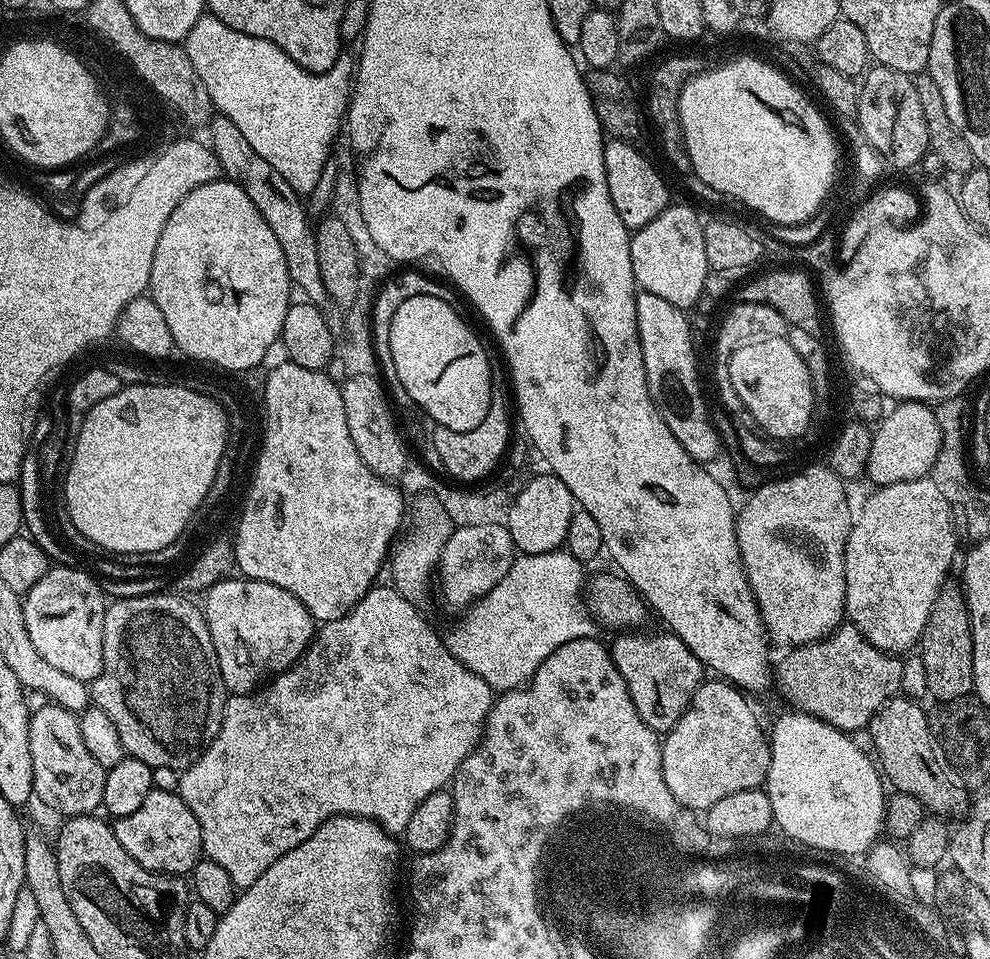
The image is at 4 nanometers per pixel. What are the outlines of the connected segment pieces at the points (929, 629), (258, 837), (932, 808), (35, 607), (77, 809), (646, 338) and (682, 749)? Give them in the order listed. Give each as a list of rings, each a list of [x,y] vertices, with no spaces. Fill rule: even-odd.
[[[945,583],[941,588],[934,606],[930,610],[930,618],[924,627],[924,633],[920,636],[918,654],[926,666],[927,695],[933,696],[936,702],[965,699],[973,691],[972,675],[974,674],[974,646],[972,645],[972,627],[970,626],[970,614],[968,613],[968,599],[964,597],[963,587]]]
[[[373,586],[366,595],[342,618],[327,621],[324,628],[315,633],[308,649],[300,656],[292,667],[271,677],[255,692],[232,694],[225,699],[224,717],[218,734],[210,742],[210,746],[186,770],[186,786],[179,789],[182,802],[194,810],[194,818],[198,818],[198,826],[202,826],[202,842],[204,843],[204,856],[218,862],[226,874],[234,881],[237,889],[249,888],[282,854],[294,850],[294,846],[302,846],[322,822],[331,816],[361,816],[367,820],[374,820],[388,832],[402,834],[406,830],[406,822],[418,810],[418,805],[430,794],[443,792],[451,785],[458,766],[471,752],[476,751],[476,746],[484,734],[484,721],[488,719],[494,689],[474,670],[466,670],[454,654],[450,654],[445,637],[440,636],[428,625],[428,620],[419,612],[417,605],[407,600],[395,586],[380,588]]]
[[[904,694],[893,696],[874,714],[866,732],[872,735],[871,751],[878,761],[878,767],[895,791],[914,794],[924,809],[936,818],[960,818],[967,813],[970,790],[961,782],[958,774],[954,774],[946,762],[946,756],[942,754],[942,748],[938,742],[934,742],[929,713],[926,708],[924,712],[920,702]]]
[[[56,564],[24,594],[23,617],[30,640],[50,666],[90,684],[102,672],[102,630],[108,602],[101,583],[86,572]]]
[[[49,702],[29,715],[28,729],[35,799],[61,812],[64,818],[95,813],[104,803],[102,790],[106,769],[90,755],[90,750],[86,750],[86,738],[82,738],[79,715]]]
[[[637,291],[636,325],[642,346],[642,362],[646,366],[646,382],[658,414],[670,426],[670,434],[682,442],[690,458],[707,462],[722,452],[720,435],[712,424],[710,407],[700,389],[696,373],[696,348],[692,345],[692,328],[688,325],[685,309],[665,302],[658,294]]]
[[[708,678],[704,683],[698,686],[698,690],[694,694],[694,698],[690,702],[688,709],[682,714],[682,718],[678,718],[678,722],[663,737],[660,749],[662,750],[662,774],[666,778],[666,786],[670,787],[670,794],[674,794],[674,798],[678,798],[678,802],[684,808],[693,810],[707,810],[710,806],[714,806],[714,802],[722,802],[722,798],[727,798],[729,794],[738,794],[742,790],[750,790],[751,788],[761,787],[768,779],[768,771],[770,770],[770,754],[772,746],[769,737],[766,735],[766,728],[760,725],[760,720],[756,717],[754,709],[748,705],[749,697],[745,695],[741,689],[734,684],[729,684],[723,678]]]

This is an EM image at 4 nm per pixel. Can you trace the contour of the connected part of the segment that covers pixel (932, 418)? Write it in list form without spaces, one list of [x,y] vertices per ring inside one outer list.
[[[918,400],[897,403],[892,412],[873,427],[872,438],[866,476],[876,486],[927,477],[935,466],[943,442],[935,411]]]

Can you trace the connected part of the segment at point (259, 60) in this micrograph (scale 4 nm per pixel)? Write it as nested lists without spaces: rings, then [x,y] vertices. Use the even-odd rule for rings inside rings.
[[[211,14],[202,15],[198,22],[194,22],[188,36],[182,41],[182,47],[190,62],[194,62],[198,78],[202,78],[202,86],[206,86],[206,94],[210,94],[213,109],[238,126],[242,138],[250,142],[254,154],[266,158],[266,162],[270,162],[270,166],[274,166],[274,170],[278,170],[278,174],[290,182],[295,192],[307,194],[314,190],[319,172],[336,138],[341,135],[346,120],[357,69],[353,57],[351,60],[348,54],[341,54],[328,72],[311,72],[298,66],[298,62],[294,62],[294,58],[290,58],[290,54],[286,54],[286,50],[274,42],[234,30]]]

